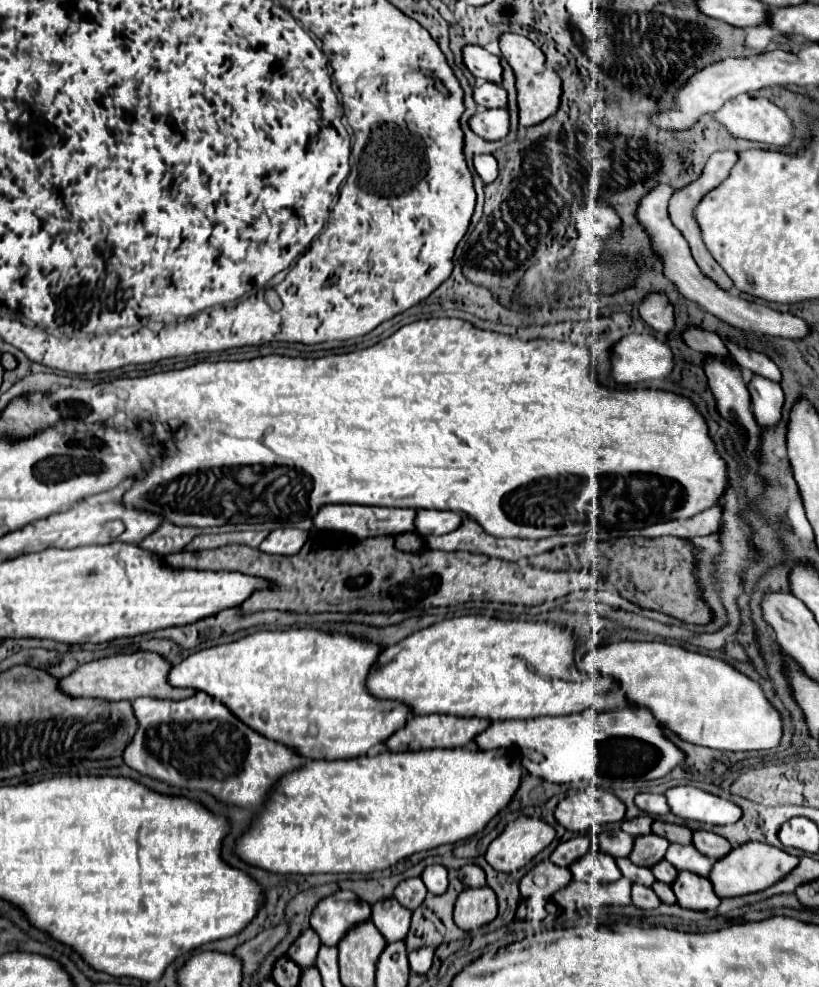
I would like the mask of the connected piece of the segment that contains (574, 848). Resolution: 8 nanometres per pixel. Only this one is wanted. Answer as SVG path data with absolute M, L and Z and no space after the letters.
M578 835L566 843L560 843L554 853L550 855L550 861L558 867L570 867L574 861L582 859L590 851L590 837Z

